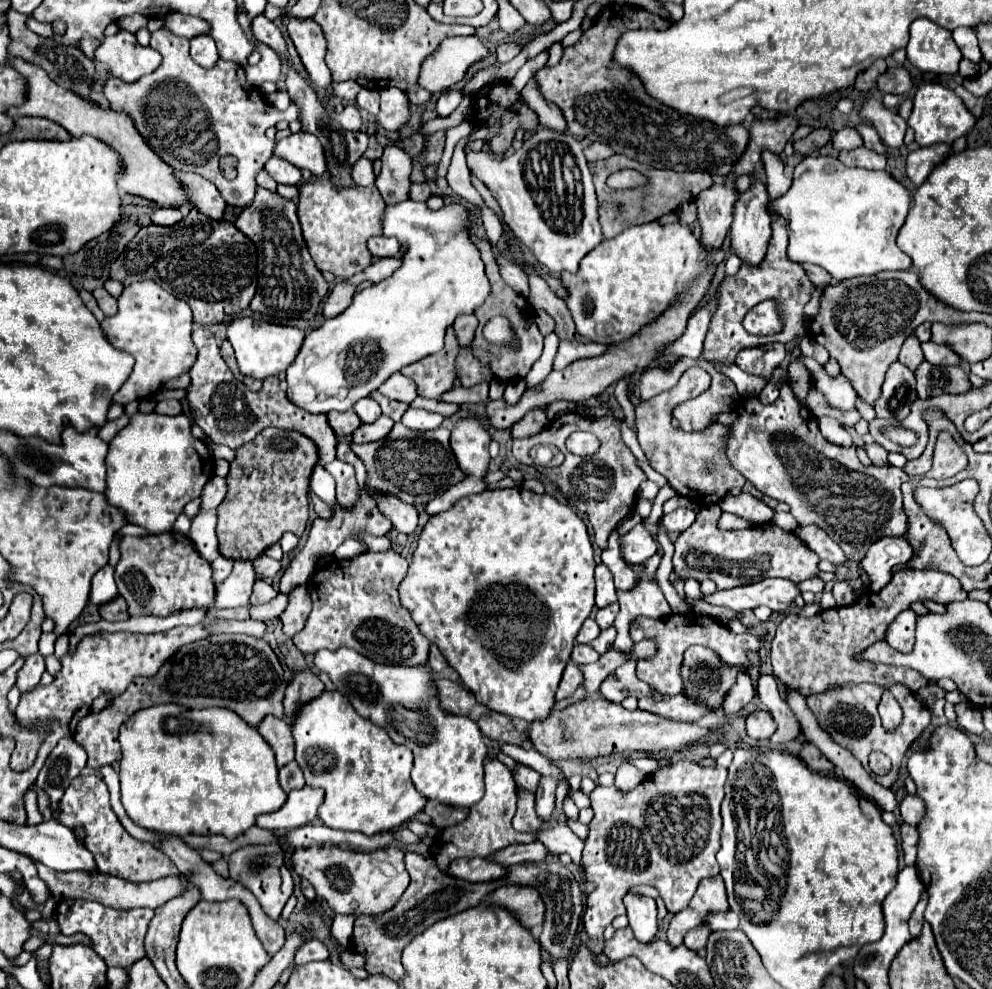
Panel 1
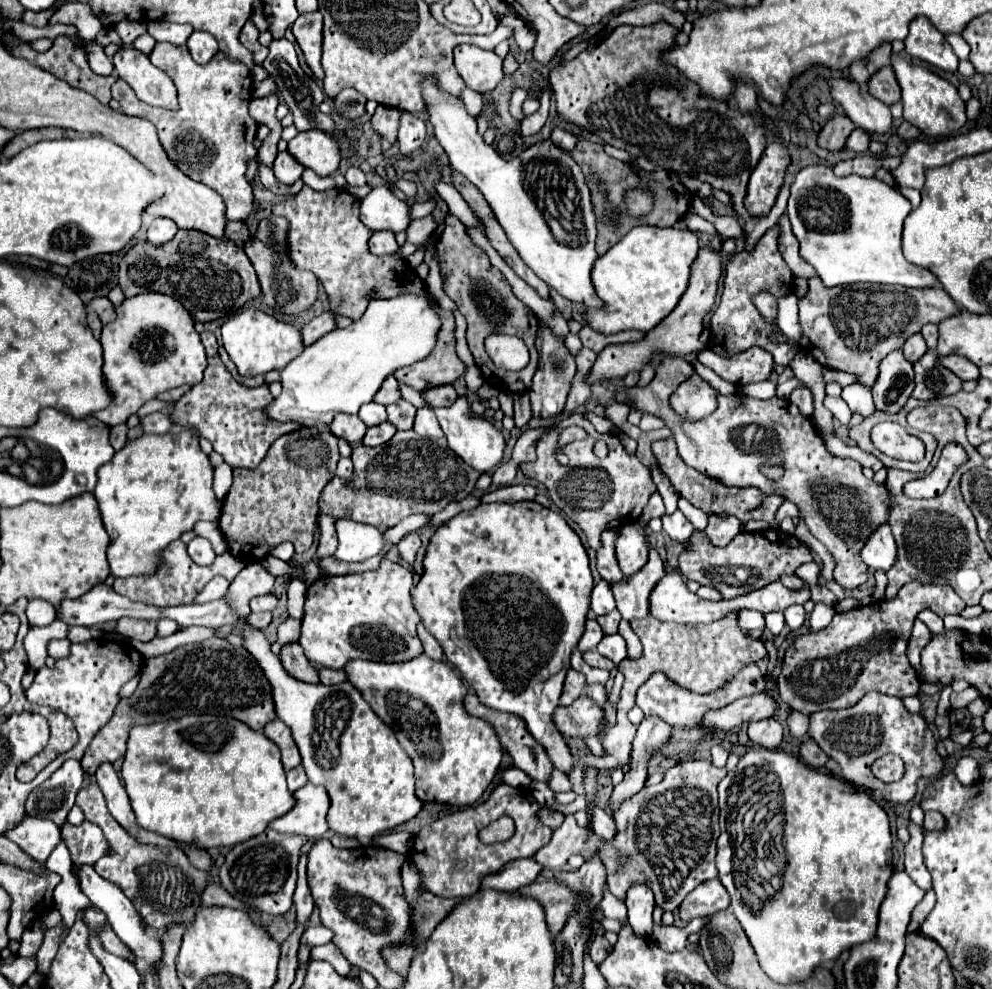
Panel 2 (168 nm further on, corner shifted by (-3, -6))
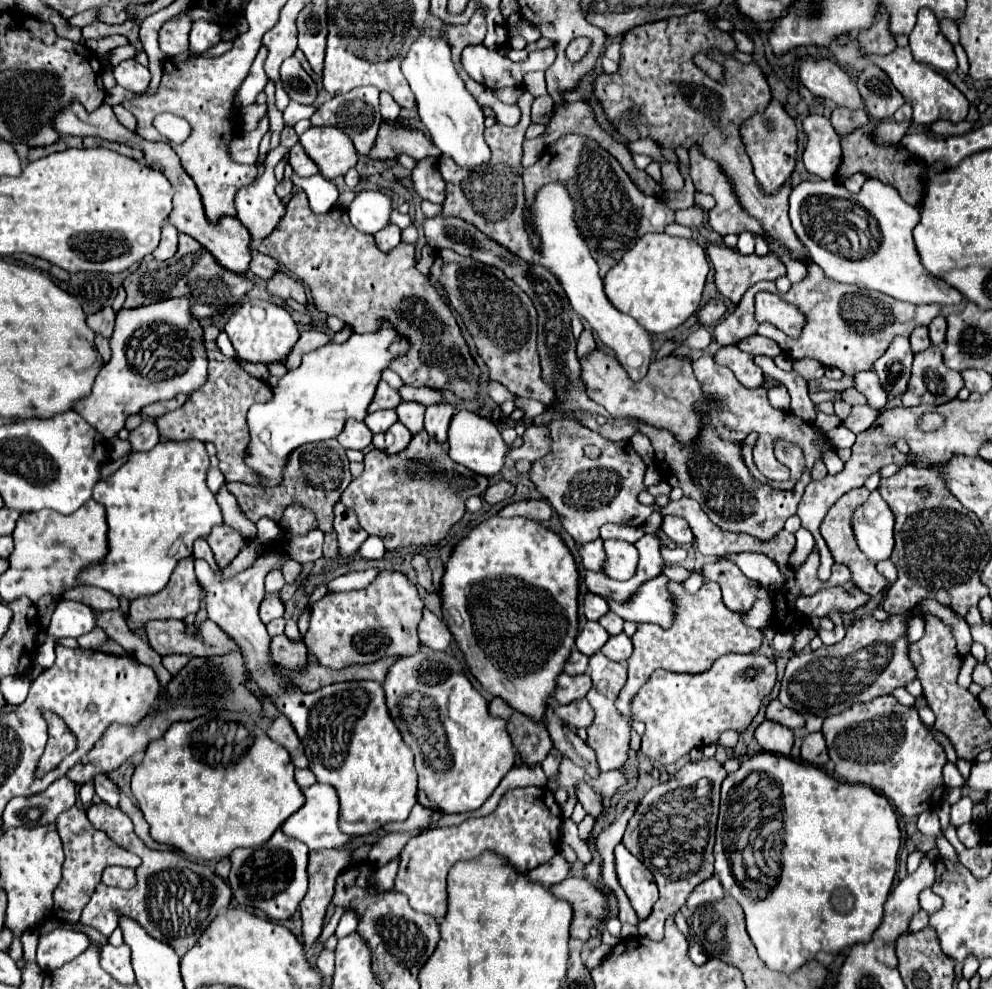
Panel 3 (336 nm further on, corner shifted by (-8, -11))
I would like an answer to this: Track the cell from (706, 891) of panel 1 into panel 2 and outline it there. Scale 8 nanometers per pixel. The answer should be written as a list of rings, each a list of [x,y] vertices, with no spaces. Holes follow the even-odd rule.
[[[707,880],[699,884],[679,906],[679,916],[683,922],[689,922],[697,916],[709,916],[717,910],[725,910],[729,906],[727,890],[723,890],[723,884],[715,880]]]

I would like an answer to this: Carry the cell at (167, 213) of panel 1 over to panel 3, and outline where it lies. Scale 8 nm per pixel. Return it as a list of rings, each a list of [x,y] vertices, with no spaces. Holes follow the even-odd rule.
[[[164,223],[164,227],[162,227],[162,239],[160,239],[160,243],[158,243],[158,247],[156,247],[156,251],[152,255],[158,261],[166,261],[166,259],[174,257],[176,249],[178,249],[178,231],[176,231],[174,225]]]

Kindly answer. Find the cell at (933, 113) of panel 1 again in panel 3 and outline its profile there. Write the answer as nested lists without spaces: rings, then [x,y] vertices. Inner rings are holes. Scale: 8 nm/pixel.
[[[896,47],[890,55],[878,57],[878,55],[868,55],[868,61],[872,61],[874,65],[878,65],[880,69],[884,69],[888,73],[888,77],[892,79],[894,87],[902,93],[902,97],[906,99],[906,103],[912,105],[914,109],[914,123],[916,125],[930,125],[938,119],[944,121],[952,121],[952,123],[960,123],[966,119],[968,115],[968,99],[948,81],[944,79],[938,71],[934,71],[932,67],[924,65],[924,63],[916,63],[912,59],[912,53],[908,47]]]

